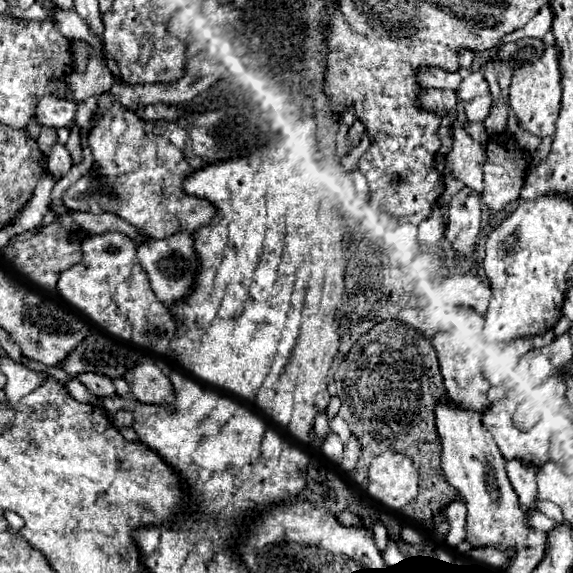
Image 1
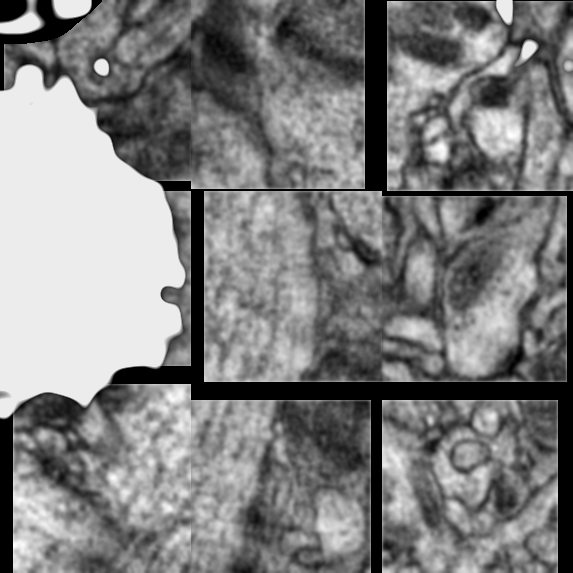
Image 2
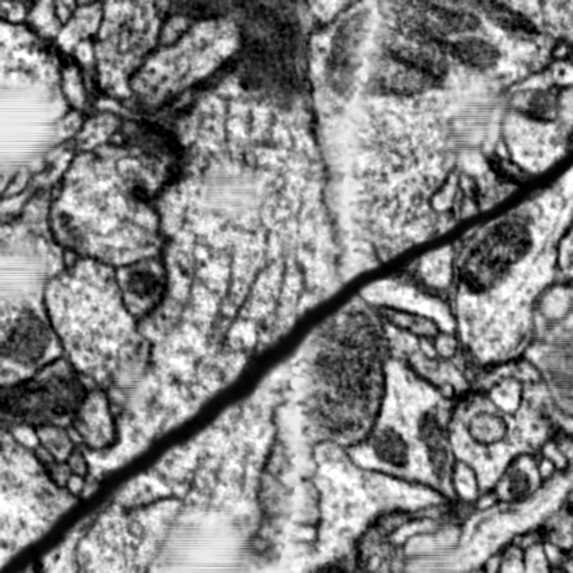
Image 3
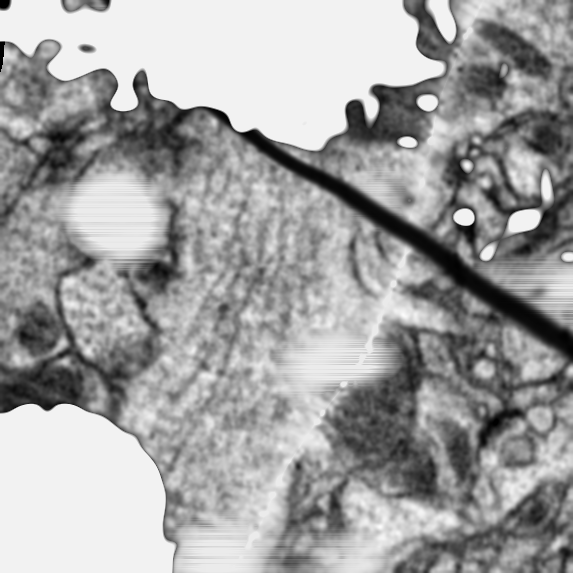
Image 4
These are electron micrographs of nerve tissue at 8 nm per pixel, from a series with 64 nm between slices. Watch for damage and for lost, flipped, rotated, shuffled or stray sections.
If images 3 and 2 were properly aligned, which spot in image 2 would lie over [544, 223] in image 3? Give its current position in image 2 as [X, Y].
[523, 238]

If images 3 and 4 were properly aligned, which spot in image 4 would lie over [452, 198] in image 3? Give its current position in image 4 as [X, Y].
[446, 233]

